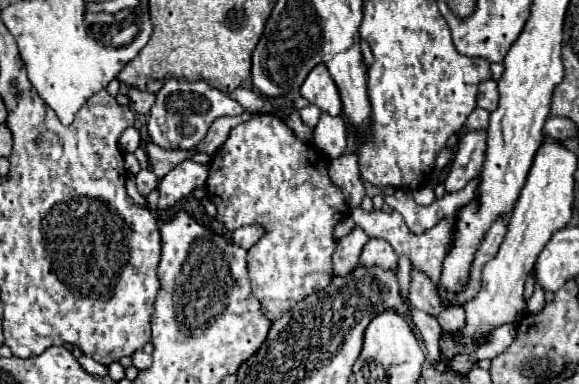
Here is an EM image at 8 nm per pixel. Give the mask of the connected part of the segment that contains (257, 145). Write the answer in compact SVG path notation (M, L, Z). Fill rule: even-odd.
M257 113L229 133L227 141L209 161L205 189L217 207L215 219L227 229L243 225L259 225L265 229L265 235L247 251L247 271L253 295L259 299L269 321L277 321L307 295L319 293L331 283L331 255L337 245L333 229L347 217L349 207L341 189L329 179L329 157L311 143L295 137L295 133L277 115Z

